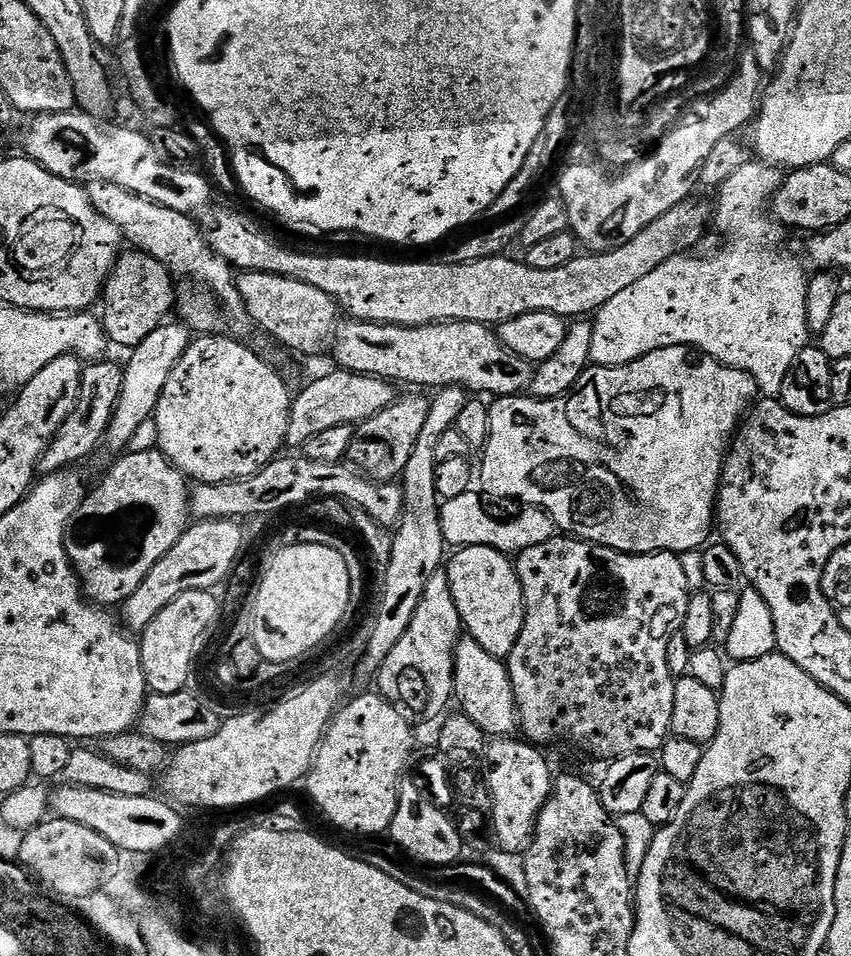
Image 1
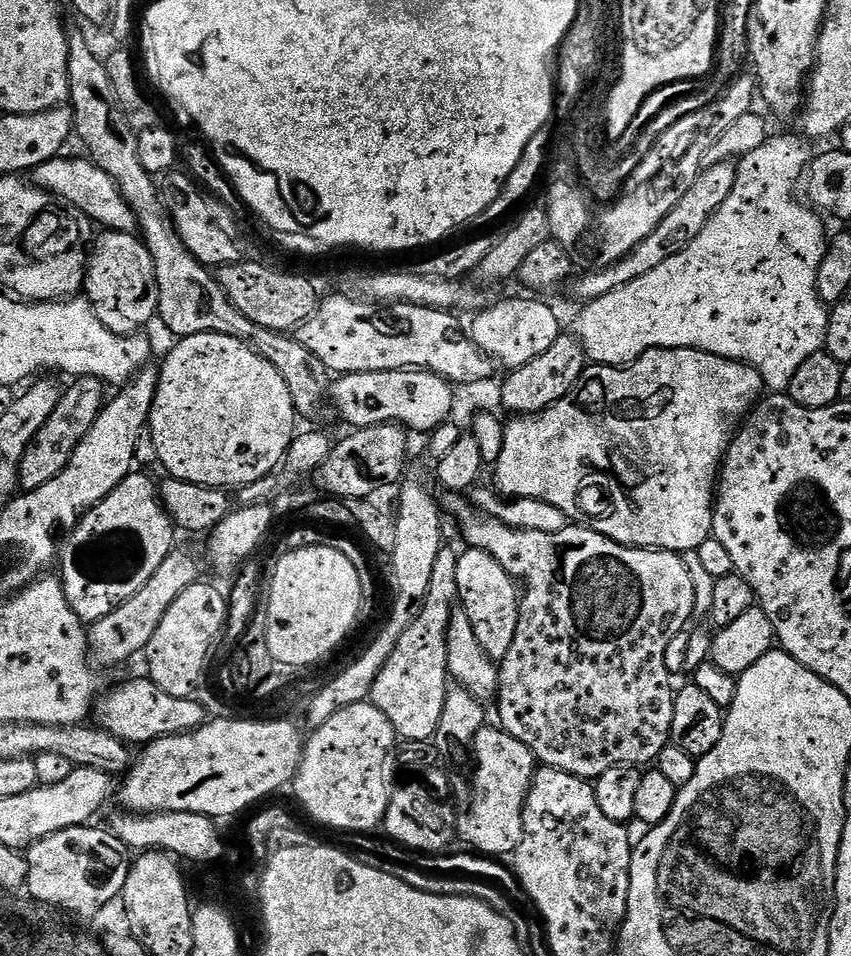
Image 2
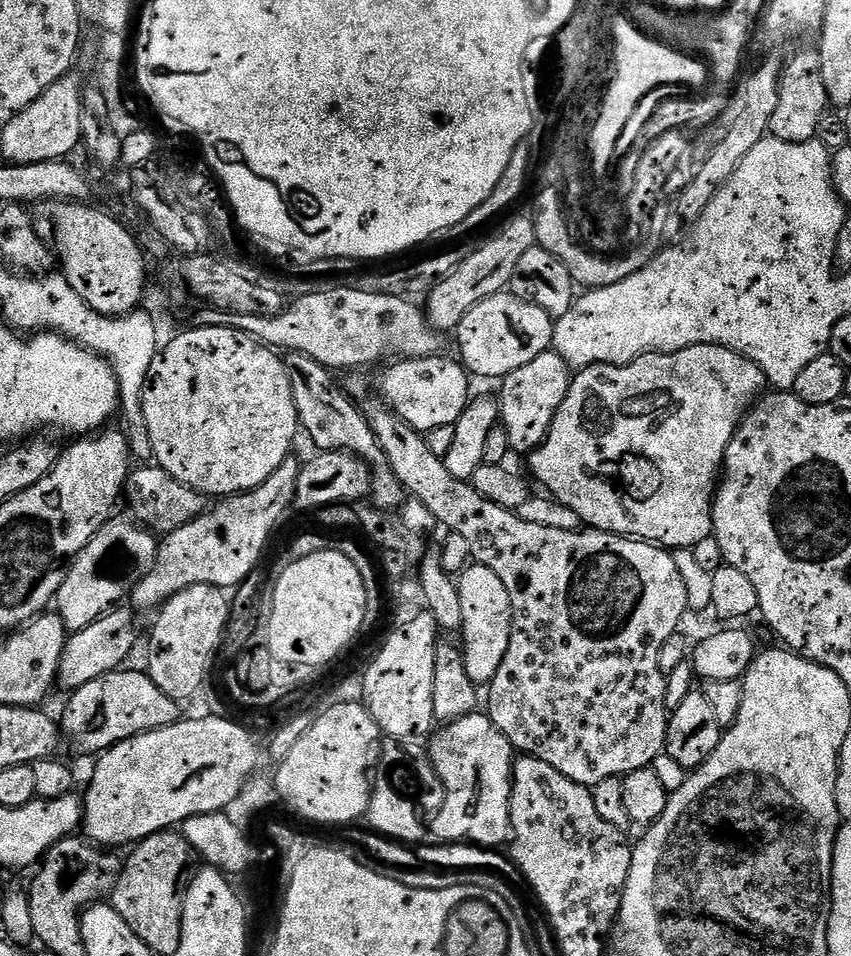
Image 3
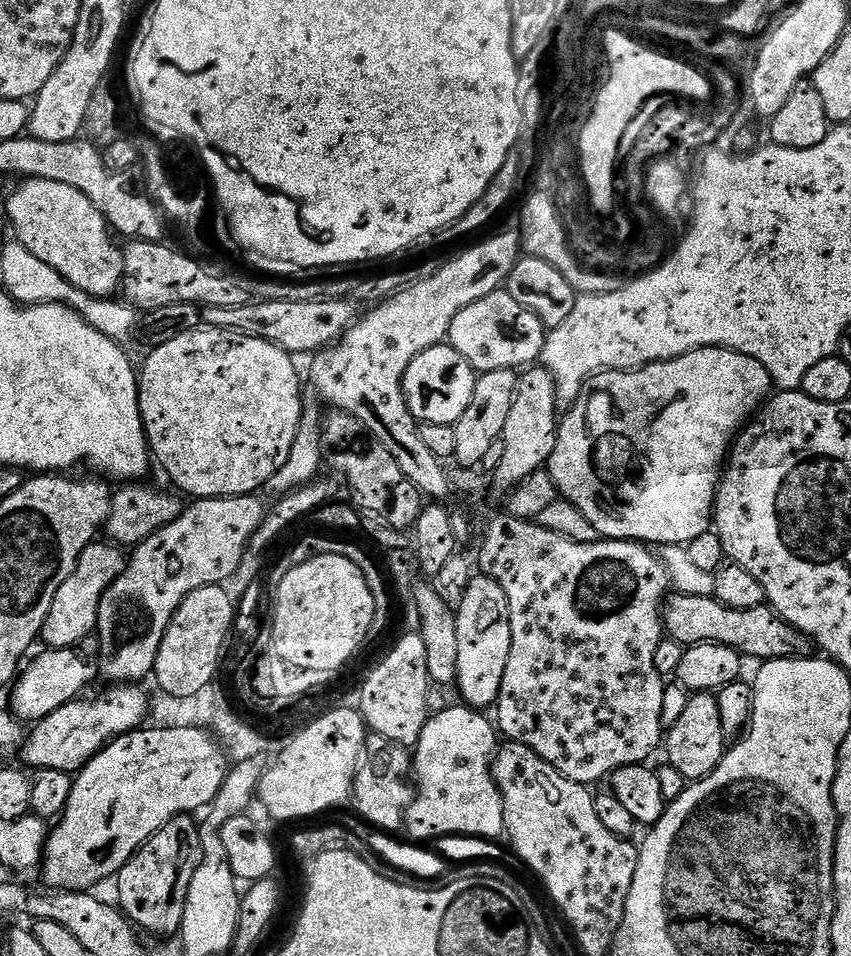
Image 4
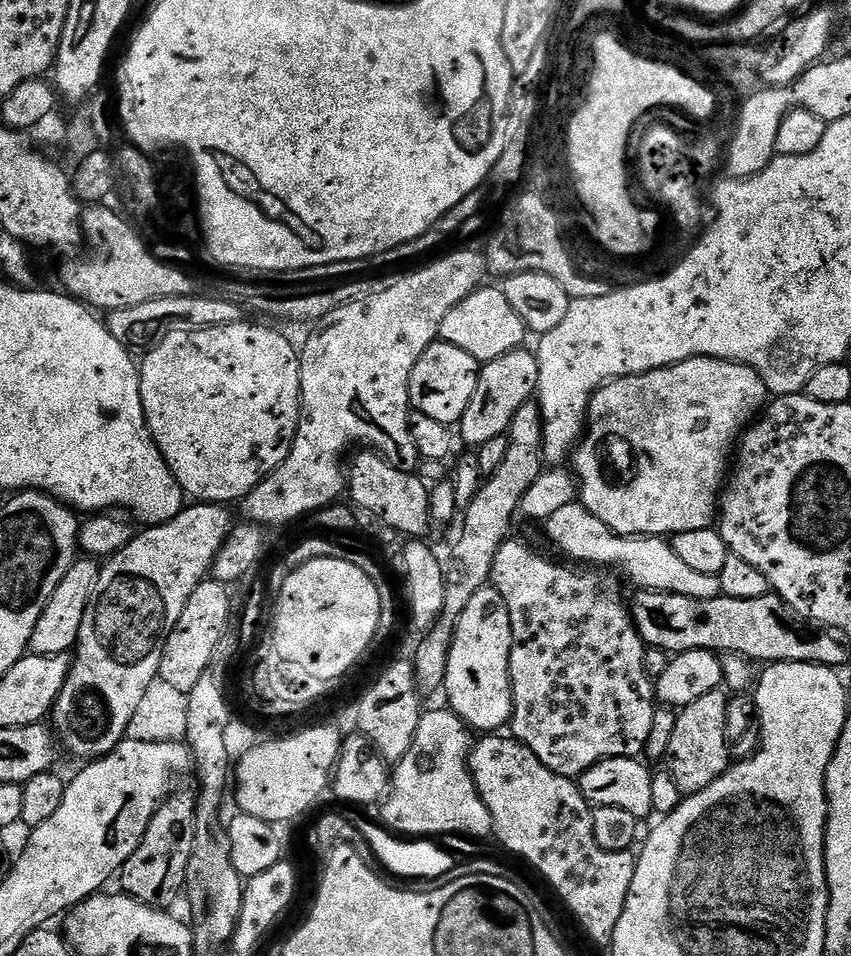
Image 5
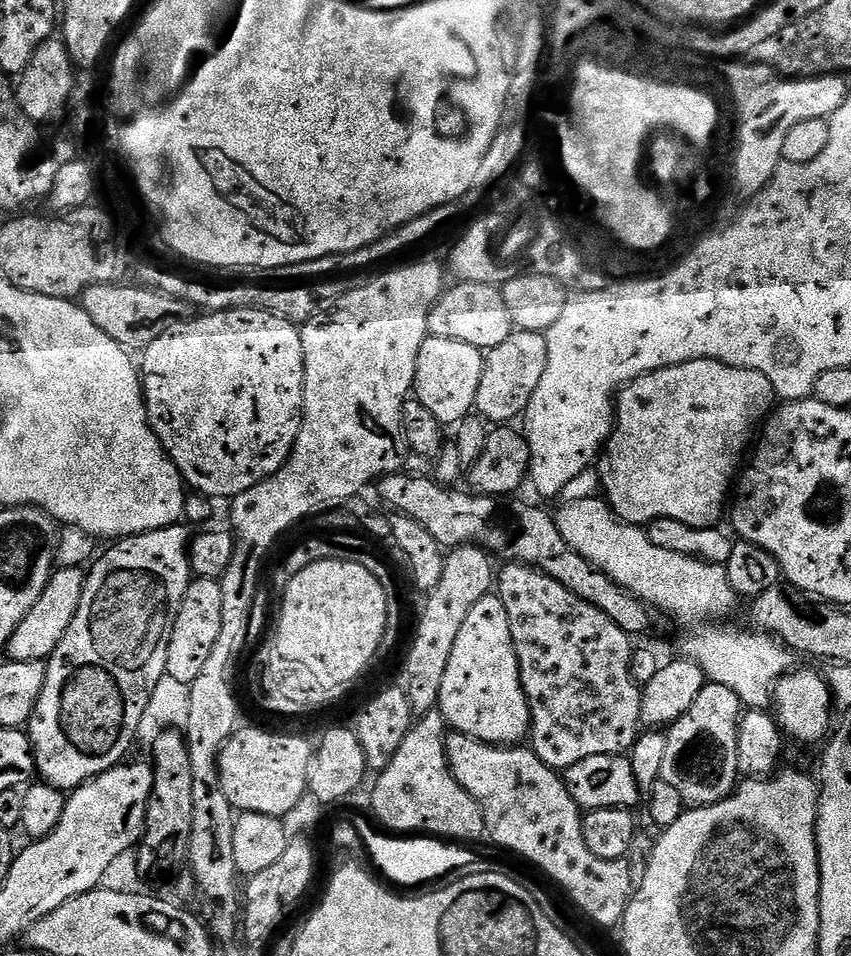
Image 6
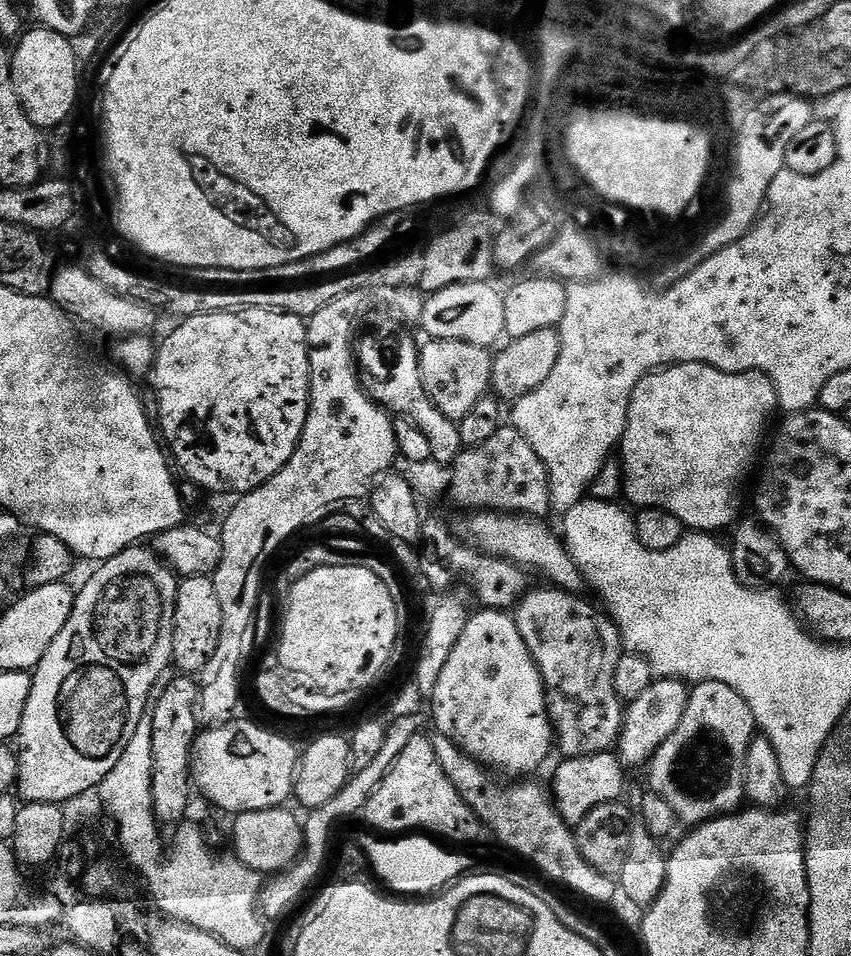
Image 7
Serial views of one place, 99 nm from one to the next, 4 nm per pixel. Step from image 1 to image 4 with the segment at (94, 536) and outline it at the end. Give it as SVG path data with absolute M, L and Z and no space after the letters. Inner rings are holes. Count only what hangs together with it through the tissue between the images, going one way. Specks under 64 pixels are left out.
M94 542L82 550L75 570L58 586L58 594L54 594L54 602L50 602L50 614L46 614L46 622L40 631L40 640L48 648L75 648L83 645L83 640L96 631L98 610L106 590L124 573L126 556L117 545L111 542Z

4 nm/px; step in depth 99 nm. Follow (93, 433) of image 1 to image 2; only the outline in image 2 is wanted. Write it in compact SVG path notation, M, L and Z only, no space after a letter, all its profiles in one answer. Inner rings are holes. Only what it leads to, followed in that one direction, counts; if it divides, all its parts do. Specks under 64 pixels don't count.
M77 376L71 383L69 388L65 387L61 391L58 406L54 406L54 414L46 418L46 426L38 430L30 446L26 446L26 454L22 454L19 487L24 492L33 492L38 490L38 486L46 486L50 478L58 478L58 474L66 470L74 450L78 450L78 442L90 434L90 426L94 426L96 416L106 403L106 385L103 380L93 376Z

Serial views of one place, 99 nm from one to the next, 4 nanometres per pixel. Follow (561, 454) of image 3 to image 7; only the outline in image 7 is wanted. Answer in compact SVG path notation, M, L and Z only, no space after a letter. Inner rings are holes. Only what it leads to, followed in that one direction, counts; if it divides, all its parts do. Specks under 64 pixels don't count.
M672 364L669 368L661 368L642 378L638 386L634 386L632 396L628 400L628 421L626 430L618 445L619 470L623 473L623 499L629 505L636 504L637 509L661 508L674 518L684 523L685 529L694 532L706 532L720 534L723 528L731 529L741 519L740 495L748 484L748 475L756 464L756 455L760 452L760 443L764 440L764 431L768 428L768 419L778 412L776 403L776 391L768 376L760 372L723 372L709 364Z

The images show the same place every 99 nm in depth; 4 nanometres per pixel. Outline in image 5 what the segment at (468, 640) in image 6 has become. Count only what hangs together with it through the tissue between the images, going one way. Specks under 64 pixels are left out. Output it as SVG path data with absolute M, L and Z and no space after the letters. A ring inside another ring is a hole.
M491 586L480 588L474 598L466 602L466 610L462 610L456 623L442 689L443 695L448 695L446 704L450 711L477 733L496 734L509 727L512 719L511 649L510 610L506 610L502 594Z

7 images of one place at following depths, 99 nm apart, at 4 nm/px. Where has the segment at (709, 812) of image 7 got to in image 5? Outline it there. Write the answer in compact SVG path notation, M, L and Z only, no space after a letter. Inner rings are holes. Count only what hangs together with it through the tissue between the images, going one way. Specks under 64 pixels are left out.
M717 690L679 709L666 757L666 771L672 775L674 782L678 782L681 793L700 792L728 771L730 749L726 738L726 714L729 699L727 691Z

